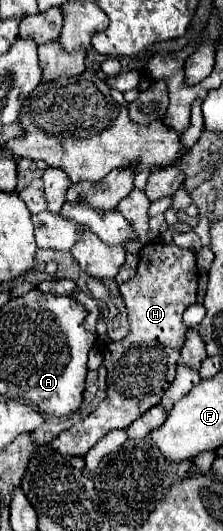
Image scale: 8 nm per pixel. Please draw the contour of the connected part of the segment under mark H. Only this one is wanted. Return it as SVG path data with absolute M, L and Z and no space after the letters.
M165 242L145 244L139 252L137 274L119 288L129 312L131 332L125 340L109 342L103 350L103 364L109 372L107 398L91 416L61 432L51 442L51 446L63 456L83 458L109 430L129 428L133 420L161 402L163 392L175 378L177 360L181 356L179 348L187 332L181 316L191 304L195 304L197 296L195 252Z

